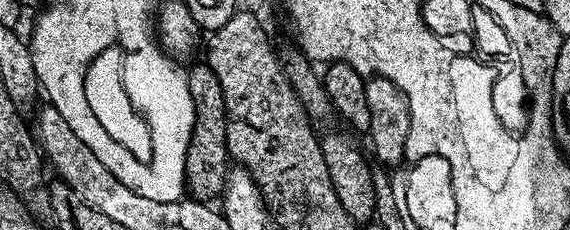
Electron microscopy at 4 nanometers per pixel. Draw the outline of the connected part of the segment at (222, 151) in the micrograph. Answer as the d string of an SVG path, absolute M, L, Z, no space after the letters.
M199 60L196 66L188 65L185 73L189 84L189 96L195 98L195 123L185 156L187 165L185 190L194 201L210 203L211 198L218 199L222 195L229 173L225 96L221 92L221 80L217 80L217 72L213 72L213 68L207 65L206 61Z

